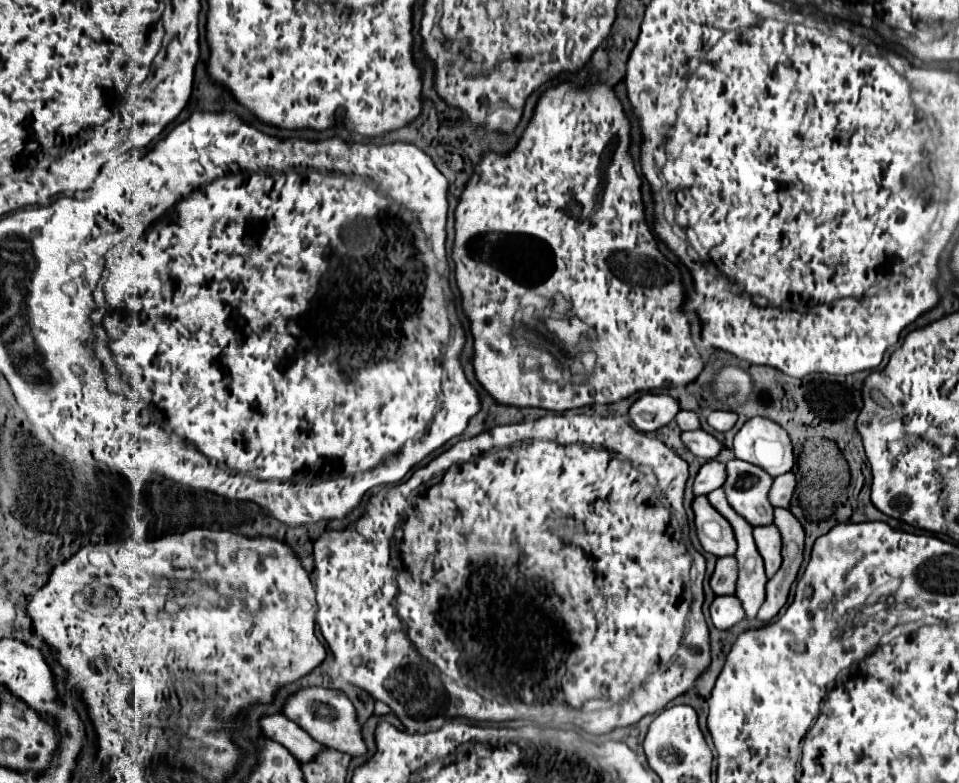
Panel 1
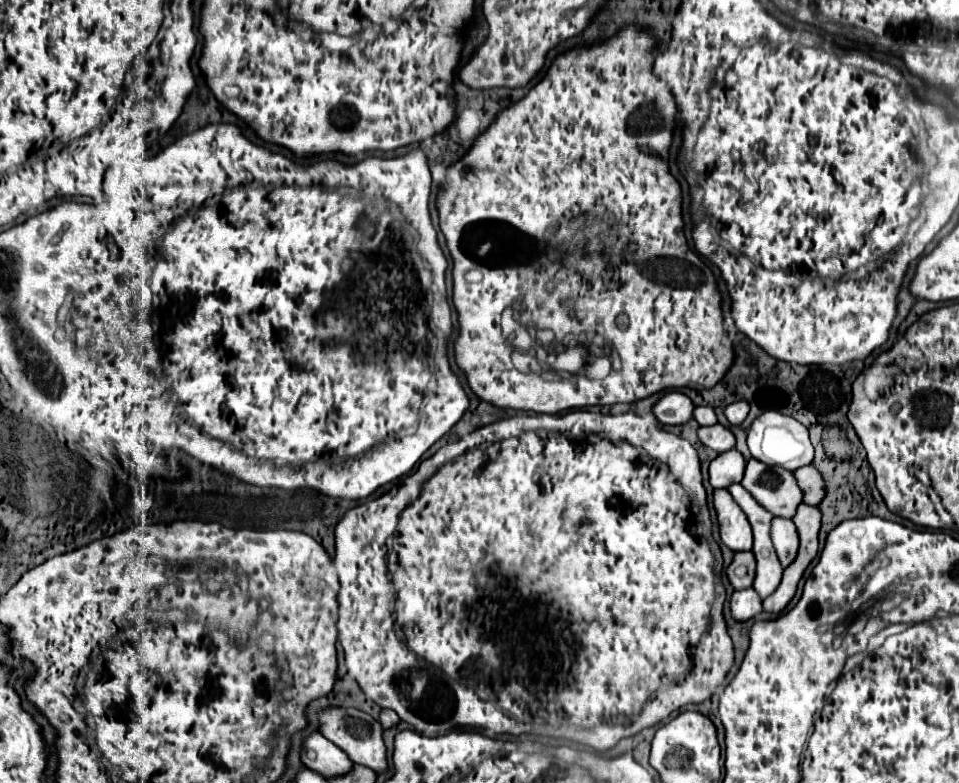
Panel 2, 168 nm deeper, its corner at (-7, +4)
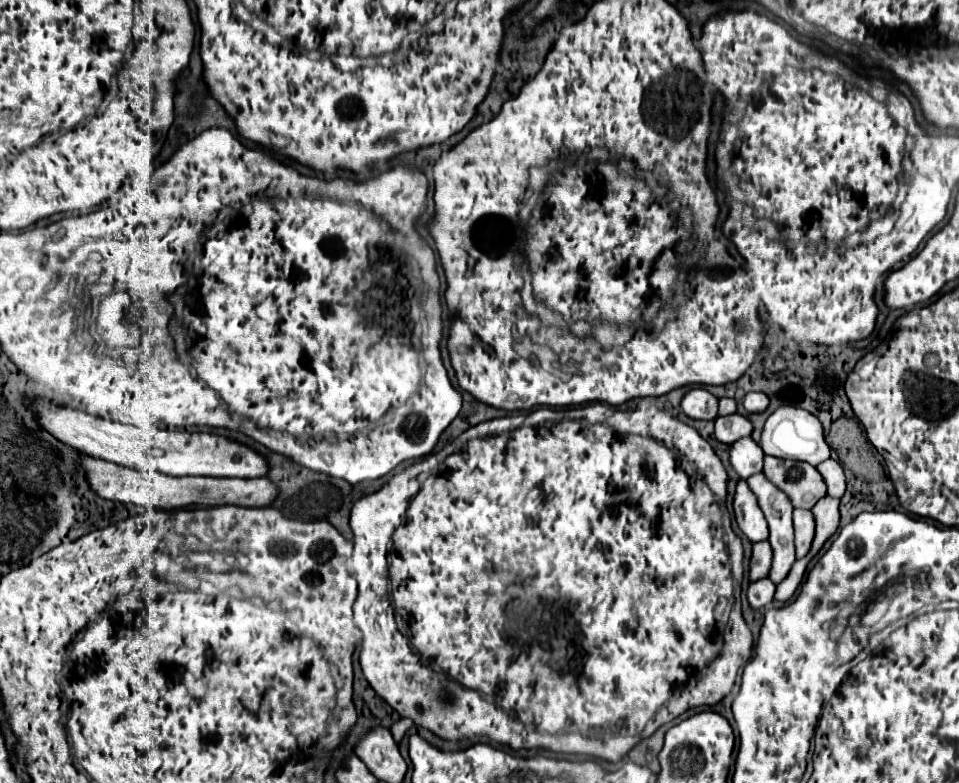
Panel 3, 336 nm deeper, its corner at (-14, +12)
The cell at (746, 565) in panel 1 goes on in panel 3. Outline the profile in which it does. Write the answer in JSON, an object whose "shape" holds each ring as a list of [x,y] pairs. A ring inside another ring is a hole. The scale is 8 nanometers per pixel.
{"shape":[[[762,472],[748,478],[748,484],[752,492],[758,496],[758,504],[770,526],[768,540],[774,550],[774,562],[772,562],[772,570],[768,578],[772,578],[772,582],[778,584],[788,576],[792,564],[796,562],[794,528],[792,528],[794,506],[790,498],[778,486],[774,486]]]}

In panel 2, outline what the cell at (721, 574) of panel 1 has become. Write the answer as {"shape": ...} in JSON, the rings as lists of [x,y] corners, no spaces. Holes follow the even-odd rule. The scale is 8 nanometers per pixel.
{"shape":[[[737,552],[727,566],[727,578],[733,590],[745,590],[753,584],[755,578],[755,556],[753,552]]]}

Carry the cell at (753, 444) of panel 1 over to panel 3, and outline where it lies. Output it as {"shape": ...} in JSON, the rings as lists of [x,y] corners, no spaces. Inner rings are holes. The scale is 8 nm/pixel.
{"shape":[[[780,406],[764,424],[760,446],[764,454],[776,456],[776,458],[790,458],[790,460],[802,460],[812,466],[818,466],[820,462],[830,458],[830,446],[824,440],[824,428],[820,420],[806,410],[794,408],[794,406]]]}

